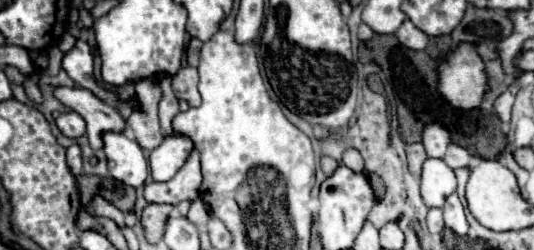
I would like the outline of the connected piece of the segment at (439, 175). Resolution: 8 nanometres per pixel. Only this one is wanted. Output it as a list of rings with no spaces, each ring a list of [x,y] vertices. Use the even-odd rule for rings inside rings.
[[[426,159],[420,191],[426,207],[442,207],[446,197],[456,191],[454,171],[442,159]]]

